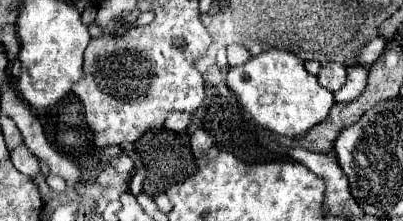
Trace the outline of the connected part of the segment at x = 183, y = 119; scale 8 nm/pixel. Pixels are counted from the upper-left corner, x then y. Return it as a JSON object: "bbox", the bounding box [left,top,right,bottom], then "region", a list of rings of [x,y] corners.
{"bbox":[165,112,189,132],"region":[[[171,112],[165,120],[165,128],[171,132],[183,132],[189,126],[189,112]]]}

